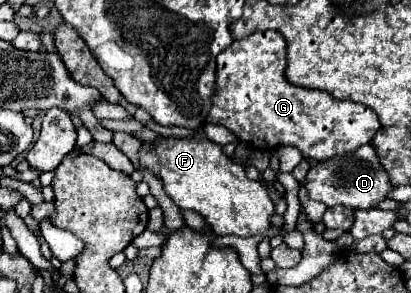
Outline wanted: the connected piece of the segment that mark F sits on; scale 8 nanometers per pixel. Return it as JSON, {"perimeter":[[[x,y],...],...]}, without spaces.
{"perimeter":[[[165,137],[163,141],[145,141],[145,145],[141,145],[141,149],[139,149],[139,165],[143,169],[147,169],[151,175],[161,179],[165,193],[181,209],[191,209],[191,211],[197,211],[199,215],[203,215],[215,235],[237,235],[237,237],[259,235],[269,227],[269,217],[275,213],[275,205],[273,205],[267,189],[259,181],[247,179],[245,167],[241,163],[229,159],[219,145],[215,145],[207,139]]]}

